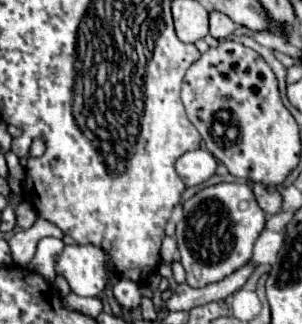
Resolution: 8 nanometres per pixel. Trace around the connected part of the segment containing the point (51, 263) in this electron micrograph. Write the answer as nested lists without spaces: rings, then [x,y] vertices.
[[[44,237],[38,241],[38,249],[34,259],[28,263],[28,269],[34,273],[40,273],[46,281],[54,283],[56,277],[56,257],[60,255],[60,251],[64,249],[62,239],[52,239],[52,237]]]

